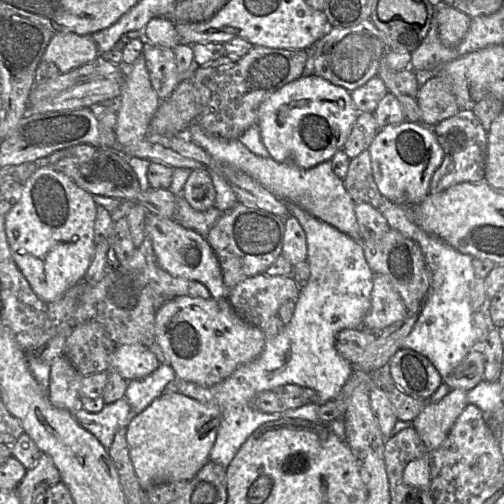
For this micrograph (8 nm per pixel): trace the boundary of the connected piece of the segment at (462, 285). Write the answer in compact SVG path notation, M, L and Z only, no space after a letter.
M384 200L379 211L387 219L391 229L414 240L420 247L430 272L430 287L410 334L402 341L401 348L414 350L427 357L446 378L473 349L479 348L492 326L489 310L476 312L471 305L471 282L476 277L473 259L463 254L439 237L421 229L413 220L410 208Z

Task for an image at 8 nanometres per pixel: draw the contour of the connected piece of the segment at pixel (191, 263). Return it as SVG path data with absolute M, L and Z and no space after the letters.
M148 213L145 233L152 240L153 250L159 266L173 276L195 280L205 285L211 298L225 299L228 290L223 281L222 270L212 247L198 232L185 228L172 218Z

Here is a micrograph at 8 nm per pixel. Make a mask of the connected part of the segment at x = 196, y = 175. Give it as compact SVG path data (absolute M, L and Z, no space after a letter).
M193 169L185 182L182 195L196 210L204 211L213 207L216 190L210 172L206 169Z

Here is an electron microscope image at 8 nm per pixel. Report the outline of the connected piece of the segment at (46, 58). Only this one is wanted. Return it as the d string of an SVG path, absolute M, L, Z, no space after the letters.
M72 32L54 33L41 61L56 65L61 74L94 61L98 49L91 35L78 35Z

